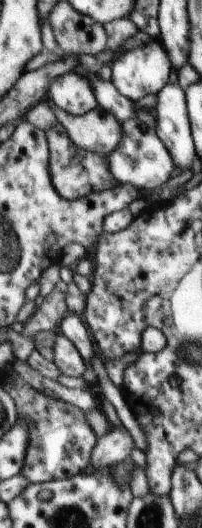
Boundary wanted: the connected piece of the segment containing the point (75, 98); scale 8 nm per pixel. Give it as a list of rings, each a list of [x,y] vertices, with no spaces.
[[[68,72],[54,79],[47,98],[75,116],[83,116],[99,107],[93,85],[78,72]]]

